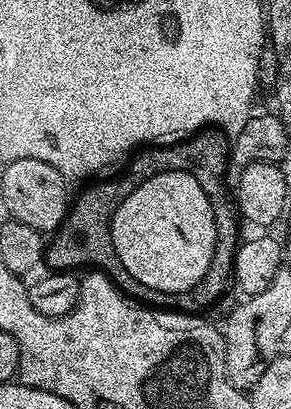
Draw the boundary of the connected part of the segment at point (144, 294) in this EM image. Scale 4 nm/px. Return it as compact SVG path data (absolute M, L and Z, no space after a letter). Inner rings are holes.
M201 129L195 135L187 136L179 143L152 145L133 154L130 159L132 164L121 175L116 175L113 179L101 178L96 181L101 181L101 183L93 182L88 185L93 185L93 187L86 188L77 199L75 196L71 200L68 215L46 243L46 263L52 266L49 268L56 273L68 273L76 269L72 267L99 269L125 295L145 305L185 313L207 312L207 307L214 306L227 293L228 286L230 288L233 286L236 248L238 240L241 238L240 231L236 228L238 212L234 206L233 196L230 194L229 184L226 182L229 150L230 139L223 131ZM167 171L191 171L192 176L198 181L198 185L202 185L206 197L210 197L210 209L214 209L214 221L216 222L216 256L210 261L210 269L206 269L206 277L202 277L202 281L198 281L198 285L193 291L183 291L182 293L162 293L134 281L134 277L130 277L130 273L126 273L126 269L118 261L112 240L112 218L118 205L122 205L122 201L126 201L126 197L130 197L130 193L134 193L134 189L138 185L142 185L142 181Z

